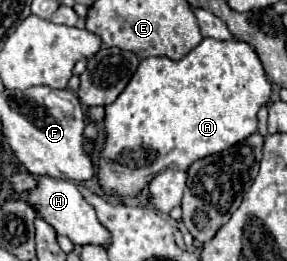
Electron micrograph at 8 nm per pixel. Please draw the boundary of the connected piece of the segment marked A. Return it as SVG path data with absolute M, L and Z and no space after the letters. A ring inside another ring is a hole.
M204 38L178 62L166 56L144 58L116 102L104 106L106 140L98 156L99 169L96 174L104 194L136 198L164 168L187 171L192 162L234 146L256 132L256 114L260 106L268 102L268 98L270 82L266 72L250 44L240 40L220 42L214 38Z

